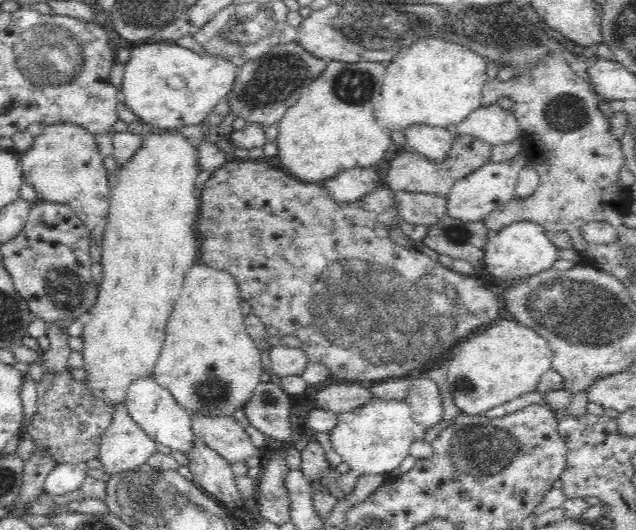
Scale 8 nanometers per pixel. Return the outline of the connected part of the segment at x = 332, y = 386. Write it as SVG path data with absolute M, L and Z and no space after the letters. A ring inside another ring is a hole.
M330 382L314 396L314 407L343 414L372 403L369 387L355 382Z

